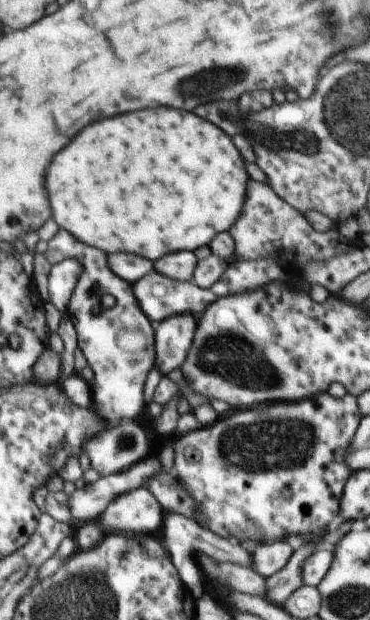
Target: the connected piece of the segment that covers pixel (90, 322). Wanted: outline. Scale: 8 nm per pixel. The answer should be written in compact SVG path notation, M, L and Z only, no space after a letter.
M64 228L48 243L45 255L53 266L67 259L80 259L84 265L68 316L78 331L78 346L84 349L95 373L93 389L96 409L110 428L120 427L127 421L137 421L148 406L144 397L148 375L152 369L158 369L158 324L154 324L142 309L136 286L114 273L105 250L80 241Z

